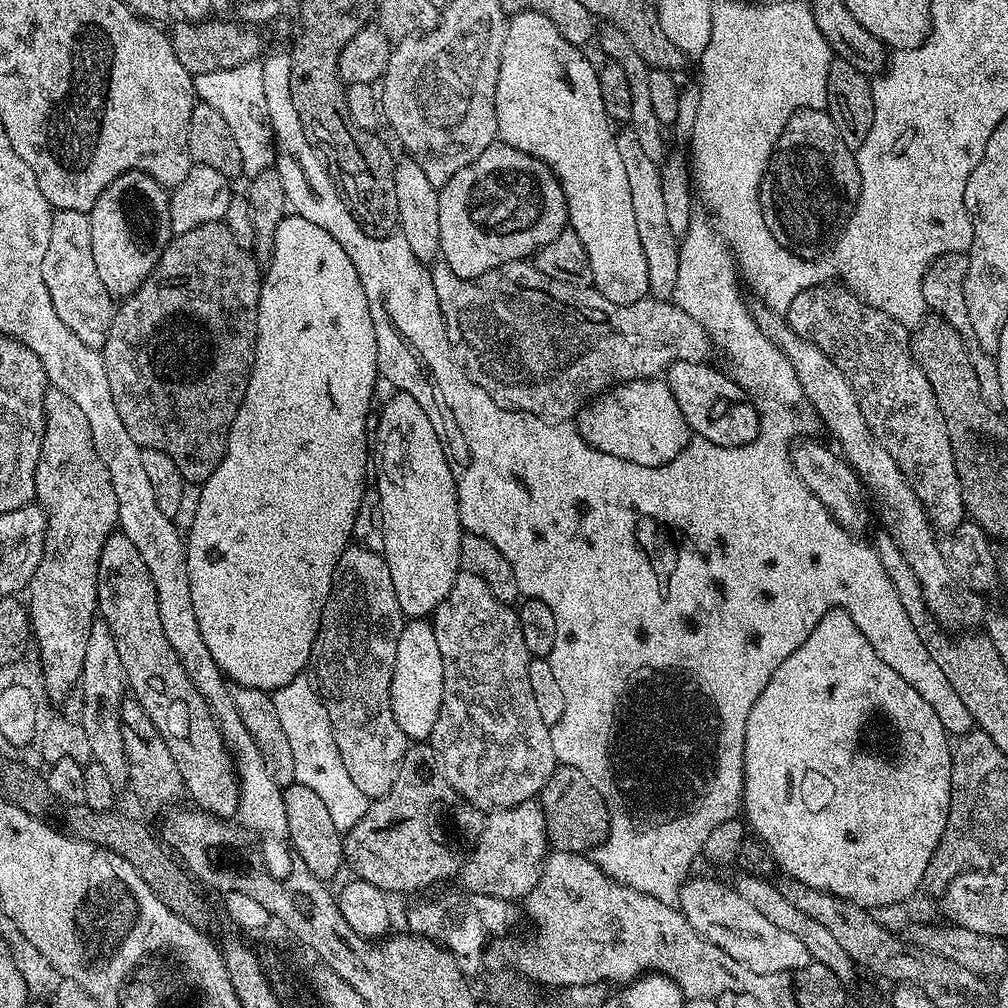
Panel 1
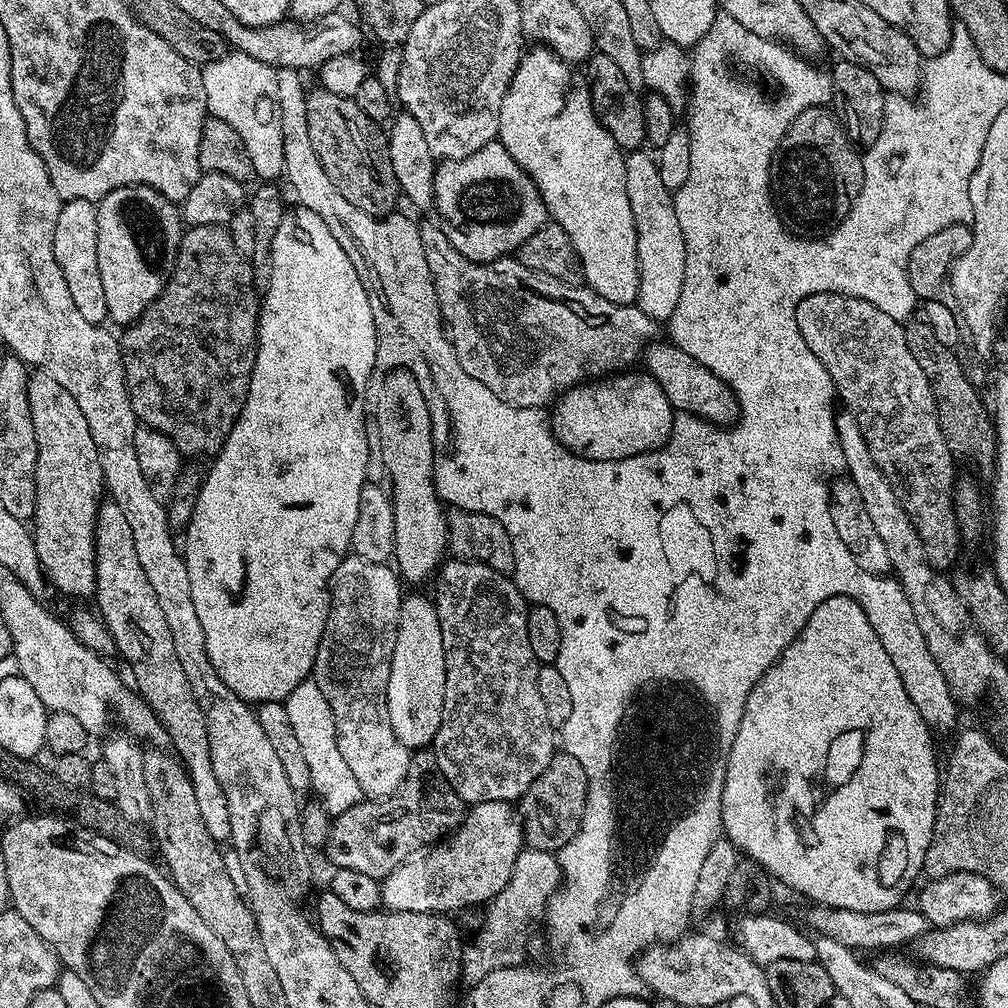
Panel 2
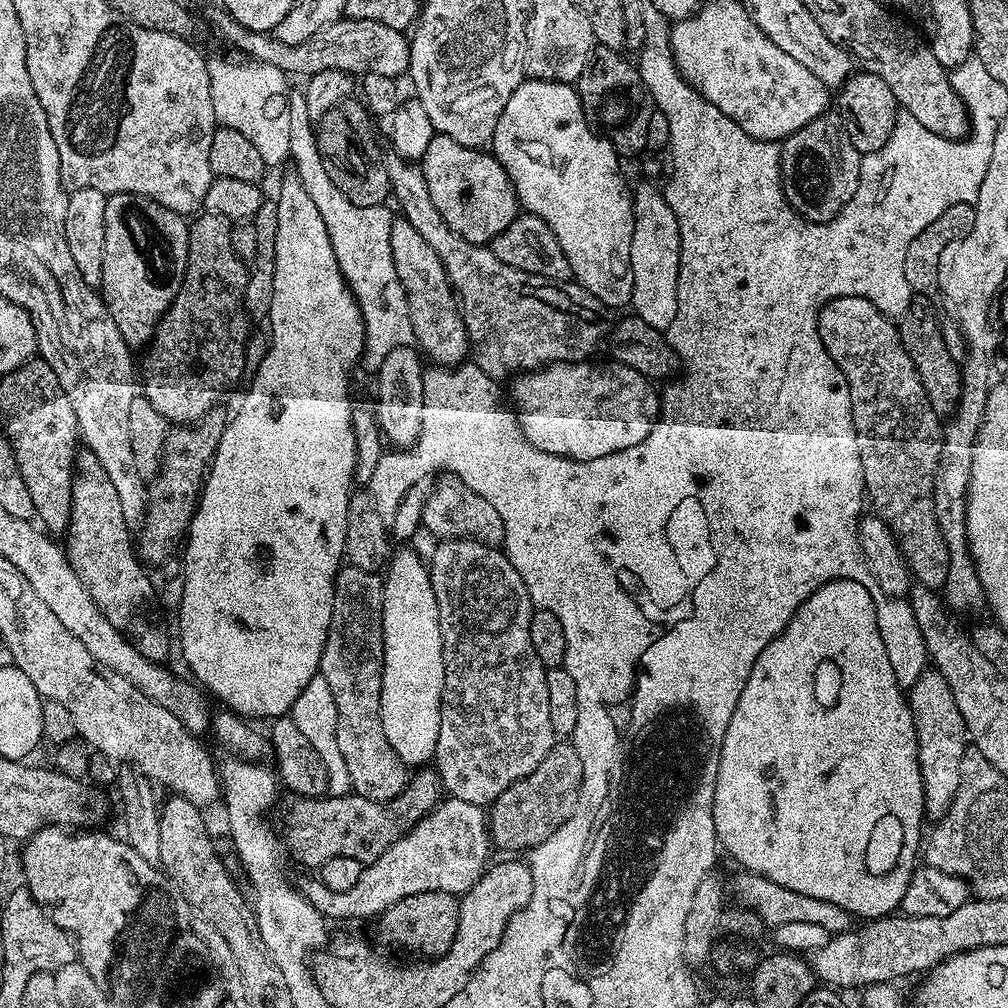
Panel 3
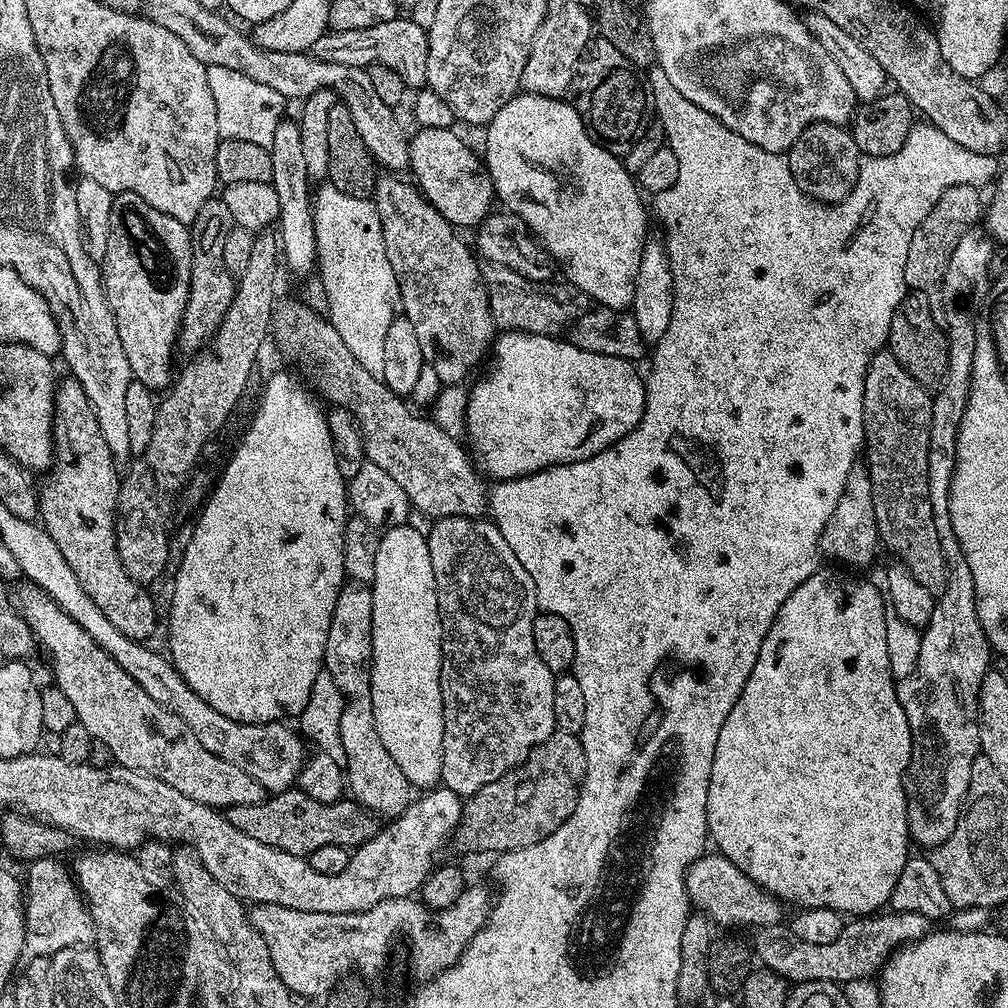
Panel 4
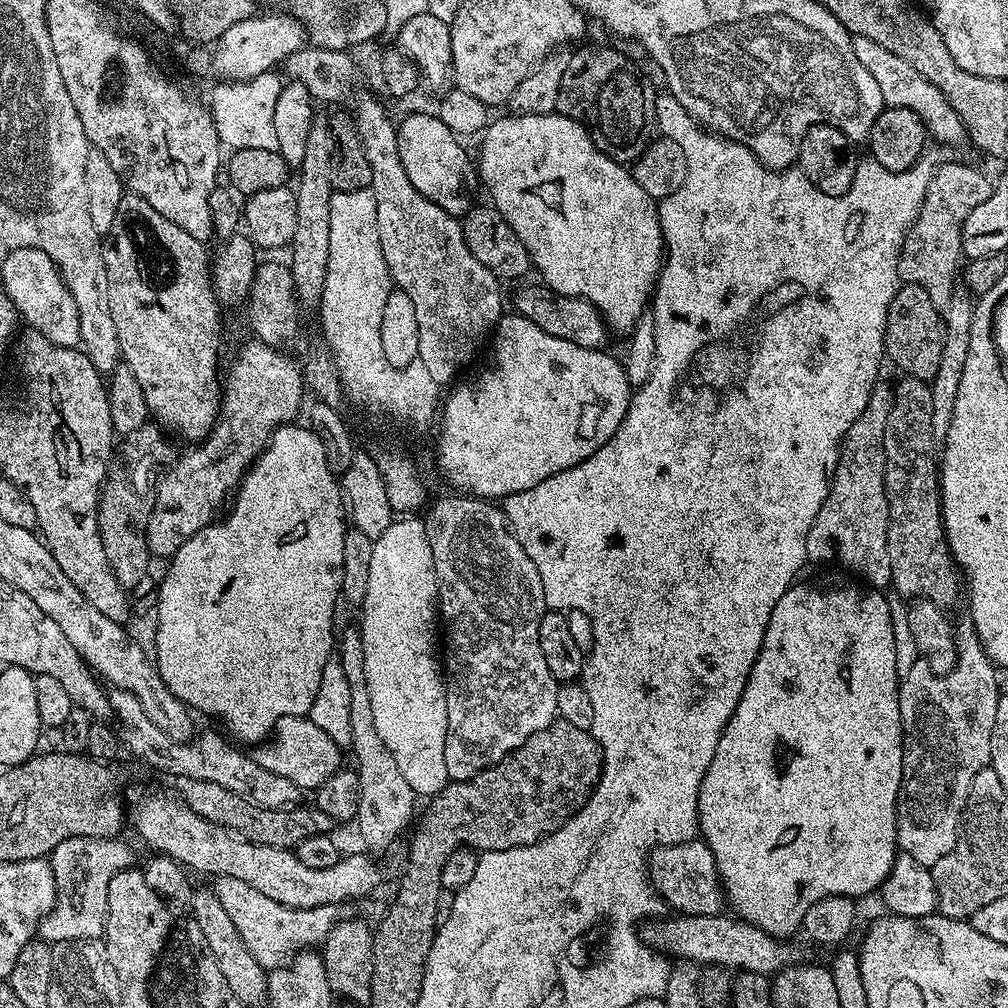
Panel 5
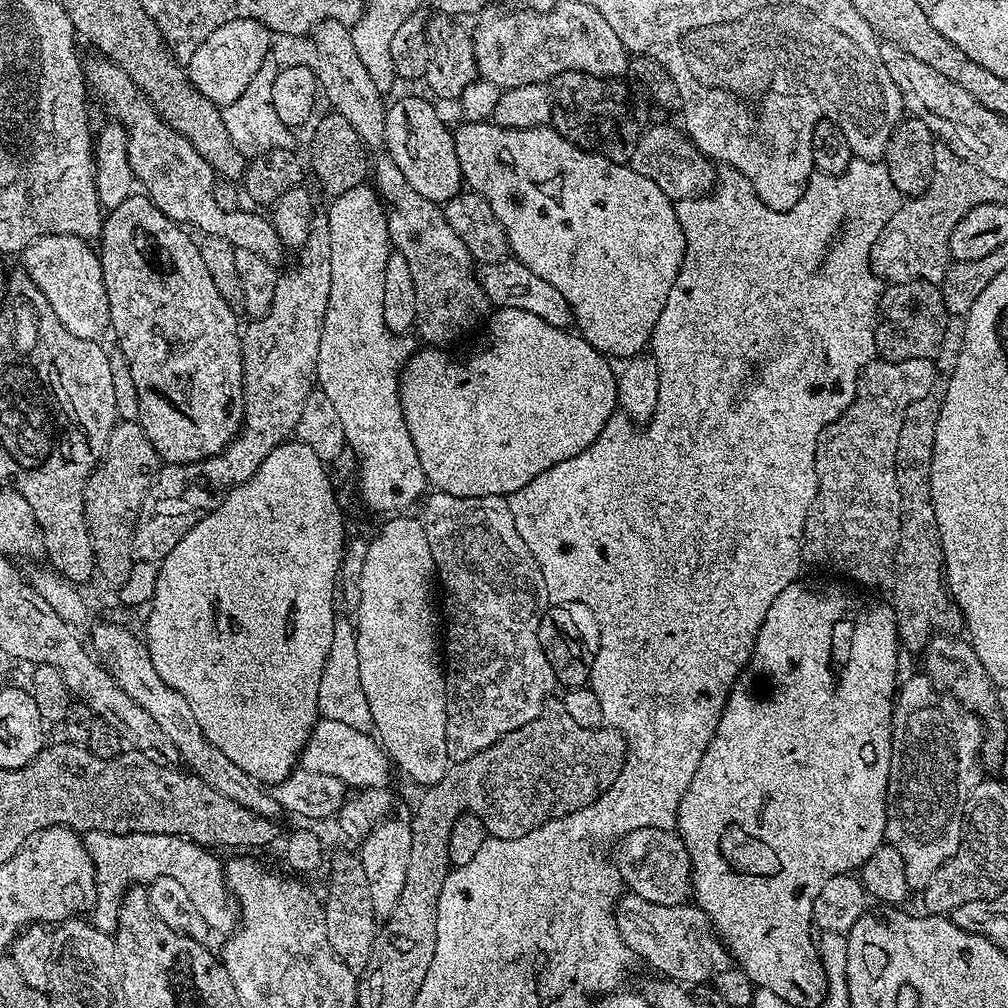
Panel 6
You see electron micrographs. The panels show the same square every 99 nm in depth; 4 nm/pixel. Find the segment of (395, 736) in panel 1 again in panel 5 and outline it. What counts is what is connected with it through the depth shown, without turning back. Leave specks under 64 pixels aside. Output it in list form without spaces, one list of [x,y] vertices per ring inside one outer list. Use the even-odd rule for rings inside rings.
[[[355,627],[346,629],[341,636],[339,633],[338,659],[346,670],[346,680],[350,682],[350,753],[356,759],[355,767],[360,777],[360,801],[354,820],[360,823],[360,832],[370,847],[388,848],[404,831],[409,831],[418,797],[414,790],[410,790],[398,762],[394,762],[394,754],[386,750],[378,726],[374,726],[374,709],[370,706],[370,690],[364,673],[364,647]]]

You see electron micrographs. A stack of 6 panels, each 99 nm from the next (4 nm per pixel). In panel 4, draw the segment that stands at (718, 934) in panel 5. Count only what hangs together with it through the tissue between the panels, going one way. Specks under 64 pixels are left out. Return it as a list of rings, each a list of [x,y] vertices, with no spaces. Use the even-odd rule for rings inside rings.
[[[891,910],[849,919],[844,925],[842,934],[838,934],[834,942],[826,942],[826,946],[818,946],[814,942],[802,942],[802,938],[792,933],[791,927],[788,926],[758,928],[754,932],[756,936],[754,956],[763,967],[778,973],[792,984],[830,982],[843,986],[855,980],[875,977],[897,948],[903,948],[905,944],[920,940],[929,930],[930,921],[922,914]]]

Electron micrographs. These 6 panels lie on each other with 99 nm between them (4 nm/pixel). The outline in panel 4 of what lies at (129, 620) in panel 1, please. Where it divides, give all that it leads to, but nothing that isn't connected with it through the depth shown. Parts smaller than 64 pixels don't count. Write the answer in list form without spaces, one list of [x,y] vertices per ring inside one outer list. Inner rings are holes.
[[[77,380],[59,381],[52,439],[52,467],[43,477],[44,485],[38,488],[39,523],[54,538],[54,546],[62,550],[66,566],[74,570],[82,590],[94,598],[94,606],[131,640],[147,641],[147,636],[156,632],[156,608],[148,597],[149,589],[128,577],[116,549],[116,503],[122,479],[121,473],[116,473],[118,461],[110,454],[102,430],[98,430],[98,418],[94,418],[94,410]]]

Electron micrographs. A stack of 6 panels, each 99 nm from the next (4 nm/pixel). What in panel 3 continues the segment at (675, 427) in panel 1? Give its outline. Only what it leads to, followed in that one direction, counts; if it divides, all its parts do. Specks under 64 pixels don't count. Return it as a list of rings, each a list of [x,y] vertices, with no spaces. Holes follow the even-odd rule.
[[[592,363],[547,364],[543,368],[517,375],[511,381],[511,384],[513,383],[511,403],[518,413],[520,429],[524,431],[524,437],[529,442],[538,446],[538,450],[546,450],[546,454],[565,456],[571,460],[606,458],[606,454],[638,446],[638,442],[642,442],[642,438],[650,434],[650,430],[660,419],[662,396],[653,381],[625,364]]]

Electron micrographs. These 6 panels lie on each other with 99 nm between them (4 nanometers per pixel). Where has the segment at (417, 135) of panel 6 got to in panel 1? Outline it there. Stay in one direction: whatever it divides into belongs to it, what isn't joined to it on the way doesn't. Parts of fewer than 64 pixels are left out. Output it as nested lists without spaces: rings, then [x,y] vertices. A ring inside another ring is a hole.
[[[503,142],[486,146],[486,150],[482,150],[482,154],[478,154],[478,158],[474,158],[474,162],[470,162],[470,166],[462,166],[462,170],[458,170],[458,174],[454,174],[450,178],[450,182],[446,182],[443,188],[439,189],[438,217],[441,235],[439,255],[442,257],[443,263],[448,264],[450,270],[454,270],[454,274],[458,274],[458,278],[463,280],[477,280],[482,274],[495,272],[498,266],[515,260],[527,261],[529,258],[535,257],[536,251],[542,246],[546,246],[546,242],[554,242],[554,238],[558,238],[558,234],[562,234],[569,227],[566,198],[562,194],[562,186],[556,175],[548,169],[547,164],[543,164],[538,158],[534,158],[530,154],[522,154],[522,150],[514,150],[514,146]]]

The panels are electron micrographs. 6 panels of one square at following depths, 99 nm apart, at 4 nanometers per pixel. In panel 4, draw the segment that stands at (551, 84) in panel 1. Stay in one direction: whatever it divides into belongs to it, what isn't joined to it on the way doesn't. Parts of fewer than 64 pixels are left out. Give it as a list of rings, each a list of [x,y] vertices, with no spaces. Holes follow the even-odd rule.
[[[521,91],[519,94],[512,96],[510,102],[506,102],[506,106],[502,106],[498,110],[498,114],[494,114],[494,118],[486,126],[488,132],[484,136],[484,152],[482,151],[482,159],[488,166],[488,173],[492,179],[492,185],[496,191],[496,200],[499,201],[507,211],[516,213],[518,218],[522,218],[522,222],[526,222],[526,226],[530,226],[530,230],[539,240],[542,241],[544,249],[548,255],[556,261],[557,265],[562,269],[562,276],[569,280],[574,287],[580,292],[585,292],[588,296],[593,296],[597,305],[606,308],[618,308],[621,310],[631,309],[632,299],[635,292],[635,278],[638,274],[639,260],[642,258],[642,250],[645,241],[649,239],[648,233],[648,216],[650,220],[650,212],[644,209],[645,197],[642,195],[641,189],[634,179],[633,173],[624,169],[625,161],[621,157],[610,154],[599,144],[597,140],[593,140],[591,134],[586,130],[586,126],[582,122],[582,118],[578,114],[578,110],[567,99],[557,98],[554,96],[539,96],[538,94],[530,94]]]

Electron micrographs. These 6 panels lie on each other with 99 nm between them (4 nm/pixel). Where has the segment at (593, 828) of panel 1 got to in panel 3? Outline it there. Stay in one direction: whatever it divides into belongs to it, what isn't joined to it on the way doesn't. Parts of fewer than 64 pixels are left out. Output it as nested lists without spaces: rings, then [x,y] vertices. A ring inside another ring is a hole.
[[[557,742],[552,745],[550,754],[526,778],[514,782],[487,809],[488,835],[504,854],[524,854],[537,848],[550,834],[564,825],[566,818],[574,814],[578,806],[578,794],[582,790],[584,771],[582,758],[570,742]]]

